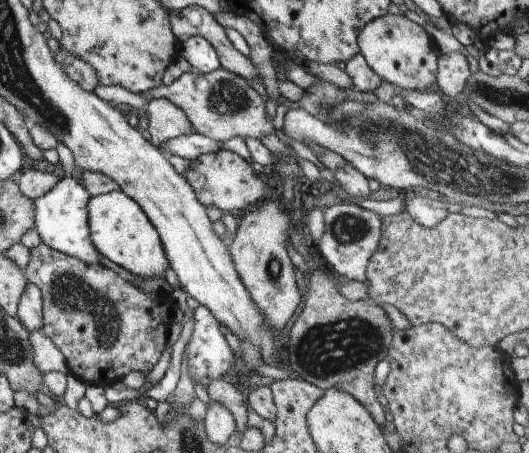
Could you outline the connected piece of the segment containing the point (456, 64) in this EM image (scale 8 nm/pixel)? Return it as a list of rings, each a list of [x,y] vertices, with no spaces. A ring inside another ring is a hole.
[[[460,52],[438,54],[438,56],[436,86],[438,86],[443,98],[454,99],[462,92],[468,76],[470,76],[468,63]]]

